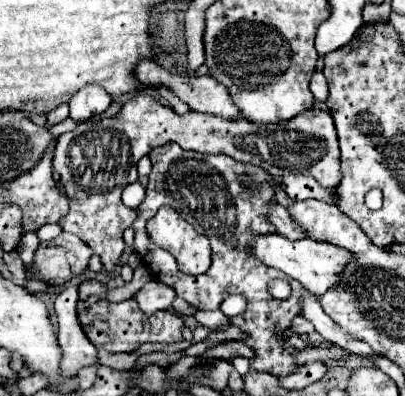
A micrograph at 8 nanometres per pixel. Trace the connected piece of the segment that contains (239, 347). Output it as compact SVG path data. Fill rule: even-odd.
M227 341L207 349L204 358L230 359L233 356L243 356L250 361L256 358L255 352L241 341Z

